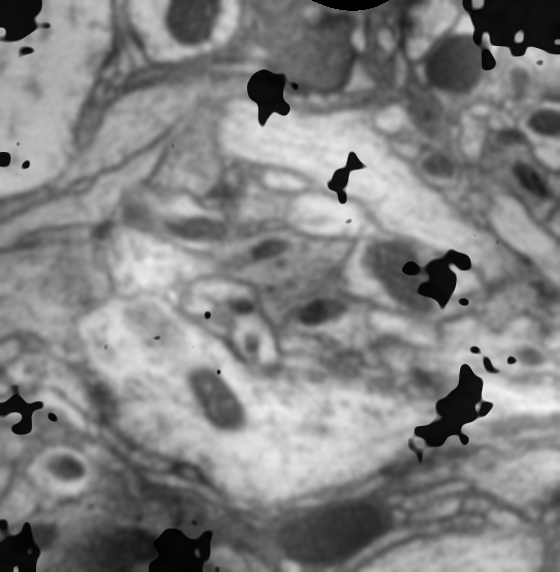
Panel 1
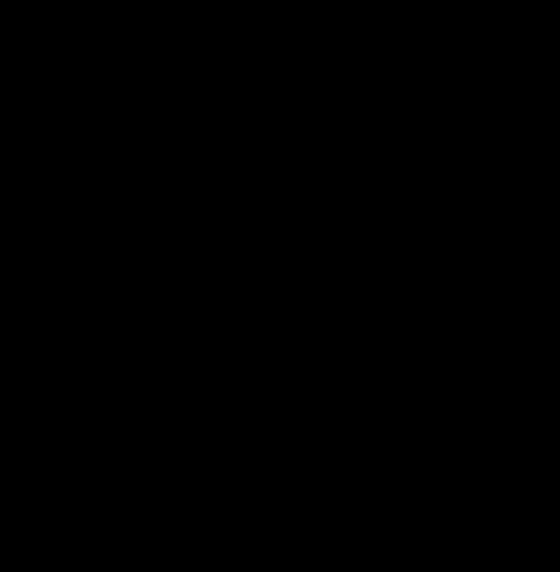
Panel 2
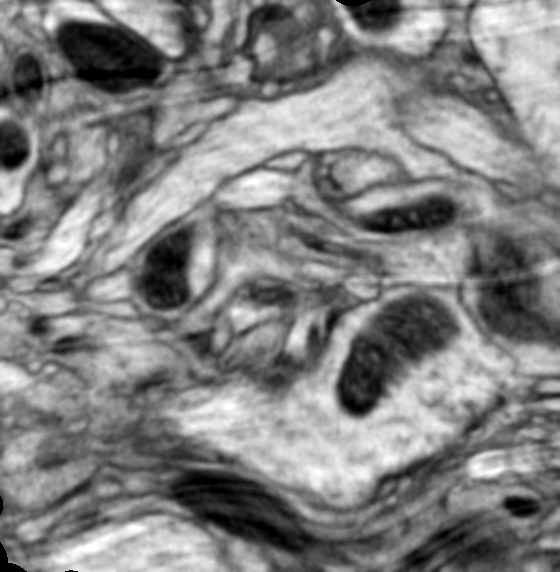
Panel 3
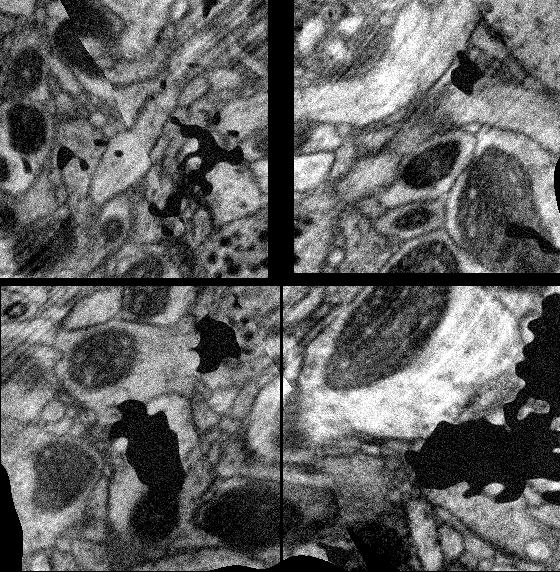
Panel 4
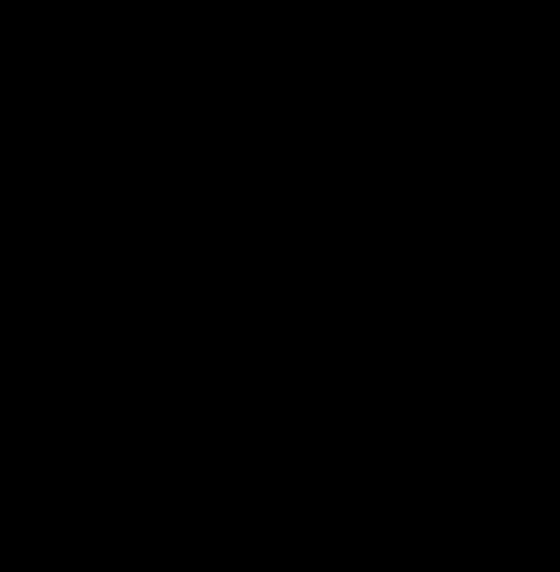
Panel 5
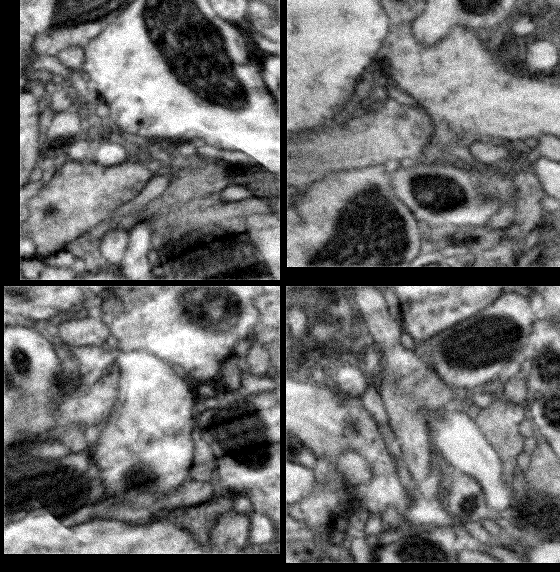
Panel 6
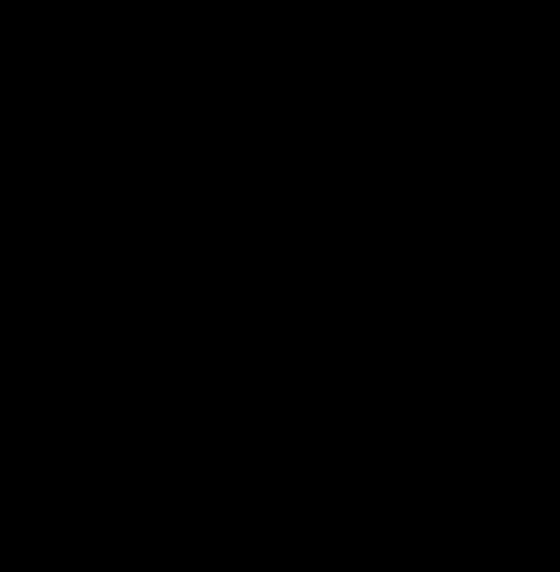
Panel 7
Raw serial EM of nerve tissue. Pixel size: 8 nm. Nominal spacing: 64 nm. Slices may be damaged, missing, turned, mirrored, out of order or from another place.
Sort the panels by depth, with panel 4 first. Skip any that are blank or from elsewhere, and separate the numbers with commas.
4, 6, 3, 1

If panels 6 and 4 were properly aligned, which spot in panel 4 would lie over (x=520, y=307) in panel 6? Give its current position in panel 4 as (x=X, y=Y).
(x=56, y=13)

